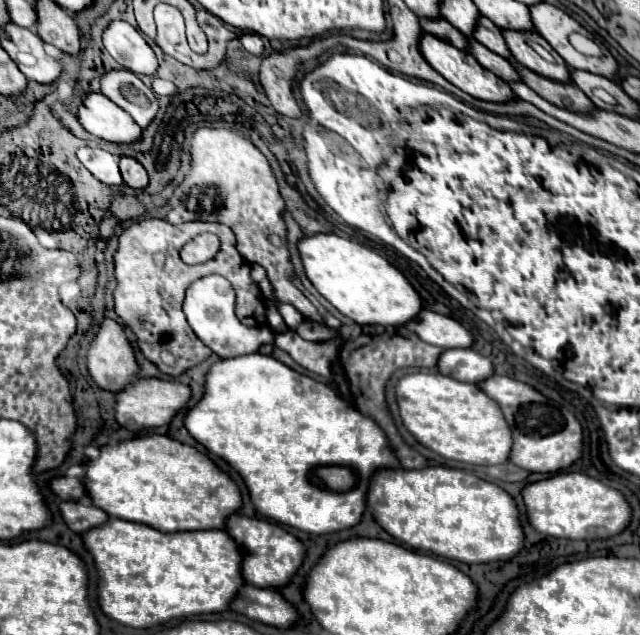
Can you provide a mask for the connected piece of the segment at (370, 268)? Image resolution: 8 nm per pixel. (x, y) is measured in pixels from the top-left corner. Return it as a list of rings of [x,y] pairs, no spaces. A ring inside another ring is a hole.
[[[332,233],[306,235],[298,241],[302,271],[314,289],[344,317],[358,325],[398,327],[418,315],[422,299],[408,279],[376,251]]]

